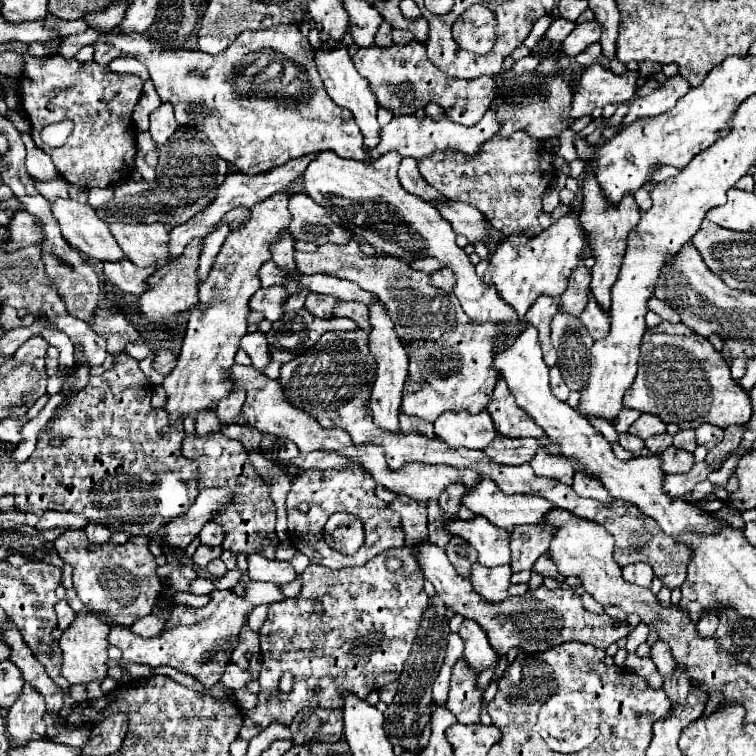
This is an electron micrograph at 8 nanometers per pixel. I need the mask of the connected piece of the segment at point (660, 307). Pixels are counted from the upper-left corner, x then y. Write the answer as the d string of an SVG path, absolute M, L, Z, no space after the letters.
M650 298L648 300L648 310L652 310L654 314L658 314L662 320L668 320L668 322L680 322L680 316L666 304L666 302L662 302L662 300L658 300L658 298Z

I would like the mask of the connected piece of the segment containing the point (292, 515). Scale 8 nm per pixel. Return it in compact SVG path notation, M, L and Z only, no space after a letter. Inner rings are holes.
M362 468L302 470L300 478L292 480L292 490L286 500L288 532L294 548L306 554L312 564L320 564L334 570L334 568L344 568L344 564L364 566L376 554L404 546L404 532L400 528L398 514L386 508L386 502L374 494L374 488L376 488L376 482L372 482L372 478L368 478L368 474L364 474ZM300 504L308 504L308 510L300 512L298 510ZM334 512L354 512L354 516L364 522L366 540L354 556L344 558L342 554L336 554L336 550L332 550L322 538L322 528L326 524L326 518Z

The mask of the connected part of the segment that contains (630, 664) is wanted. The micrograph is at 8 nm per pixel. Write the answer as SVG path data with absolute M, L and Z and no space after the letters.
M630 654L626 660L626 668L636 672L638 676L642 676L652 688L660 688L663 685L664 678L658 674L658 670L650 658L640 658L636 654Z

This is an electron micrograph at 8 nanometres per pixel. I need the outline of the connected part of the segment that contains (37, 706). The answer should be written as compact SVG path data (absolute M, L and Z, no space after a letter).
M24 686L22 696L18 702L8 710L6 716L6 728L10 732L10 746L24 746L24 742L30 742L32 736L32 726L42 718L46 712L44 698L36 694L32 686Z

